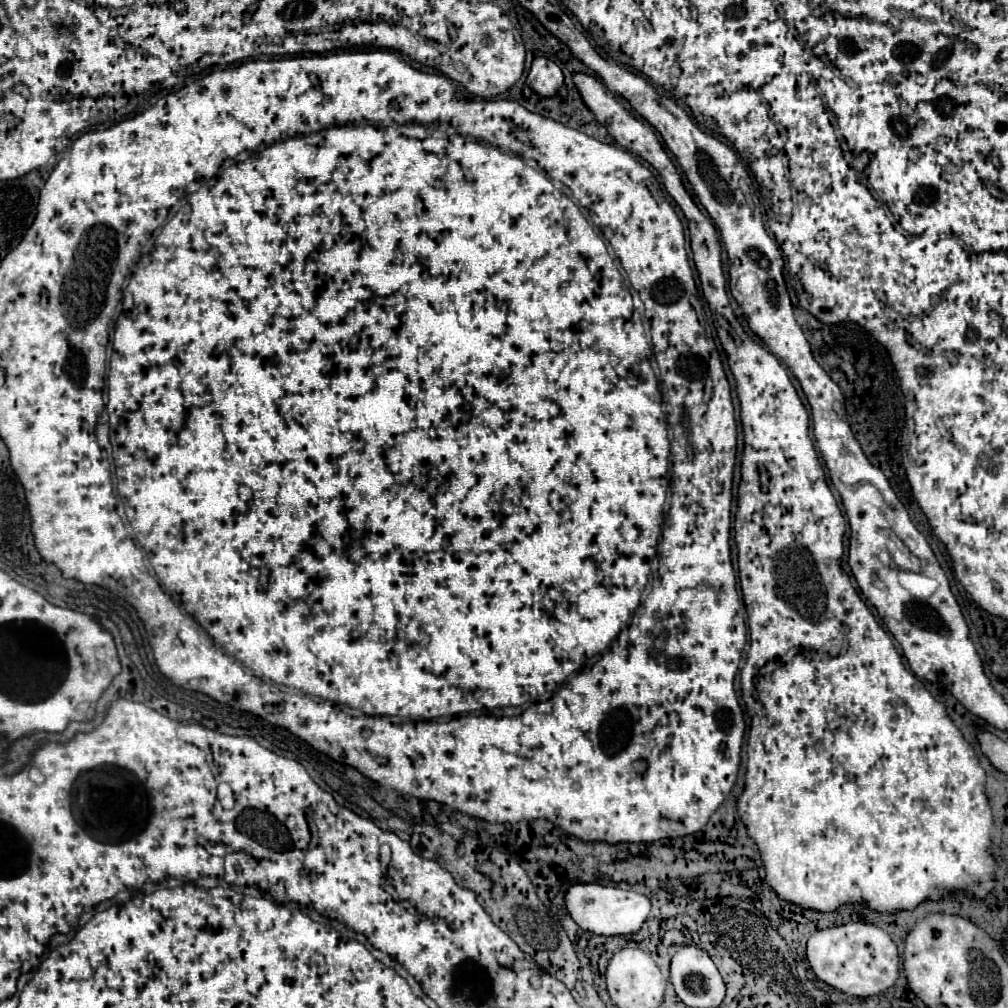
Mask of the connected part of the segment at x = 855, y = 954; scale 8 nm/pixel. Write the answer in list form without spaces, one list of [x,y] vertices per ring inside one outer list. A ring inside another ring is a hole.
[[[850,922],[844,926],[818,930],[808,940],[806,956],[810,968],[822,982],[834,986],[836,990],[842,990],[844,994],[868,998],[896,984],[898,948],[892,942],[892,938],[874,924]]]

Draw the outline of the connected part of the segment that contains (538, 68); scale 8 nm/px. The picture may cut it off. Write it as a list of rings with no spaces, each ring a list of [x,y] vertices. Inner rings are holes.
[[[536,58],[532,62],[526,84],[540,96],[554,96],[564,84],[562,70],[548,58]]]

